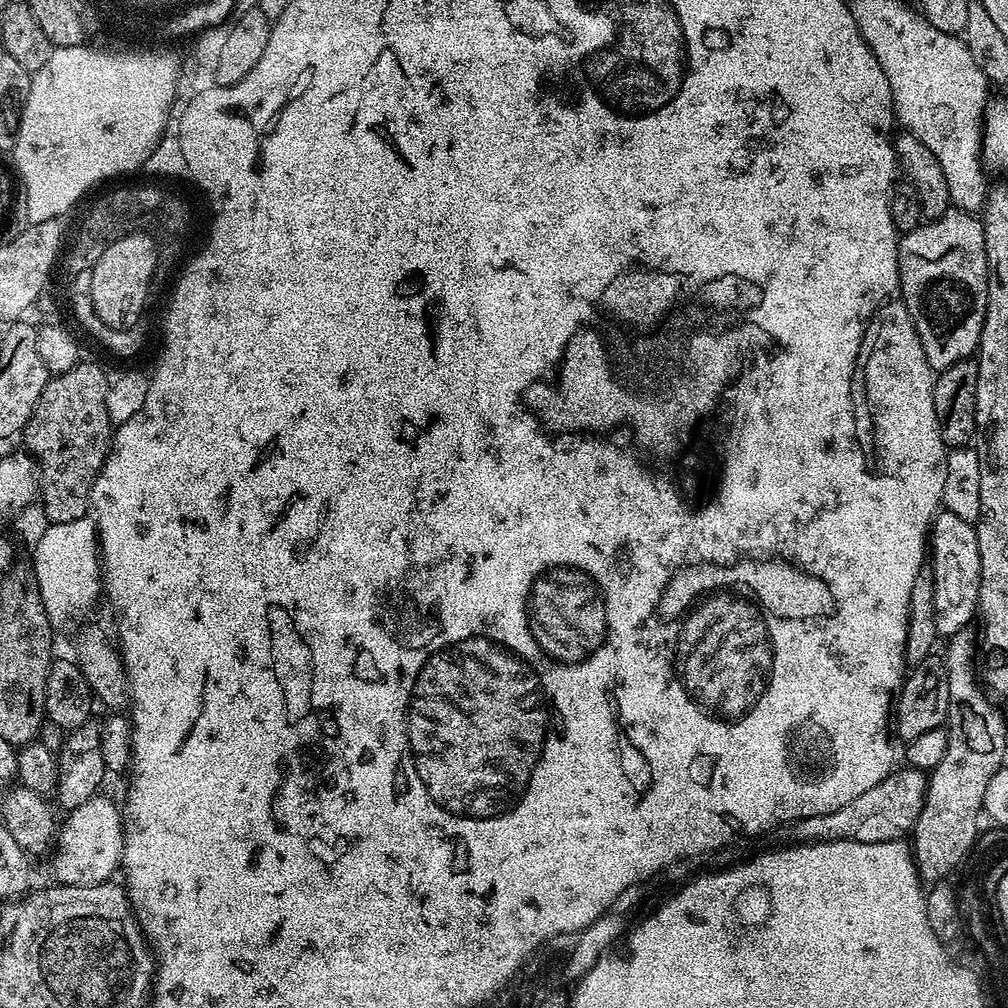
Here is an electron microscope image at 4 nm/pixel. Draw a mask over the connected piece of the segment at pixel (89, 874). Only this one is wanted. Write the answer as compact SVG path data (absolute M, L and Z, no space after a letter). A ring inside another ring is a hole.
M97 794L92 796L86 802L82 802L82 806L78 806L77 808L71 809L67 813L68 816L65 818L63 817L62 823L59 825L58 828L58 837L56 840L56 851L58 850L58 855L55 856L52 862L52 872L56 875L54 878L56 884L69 884L70 886L90 886L91 884L107 884L109 881L113 879L112 876L115 872L118 872L118 869L121 867L123 858L124 858L124 829L126 827L125 821L122 819L122 812L116 809L116 804L112 800L107 800L104 797L104 794Z

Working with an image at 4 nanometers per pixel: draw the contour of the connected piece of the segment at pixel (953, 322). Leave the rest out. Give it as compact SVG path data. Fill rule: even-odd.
M950 207L947 212L942 214L936 220L922 222L914 230L903 233L899 237L900 249L898 250L898 270L900 271L900 289L902 290L902 299L910 318L914 322L914 330L922 342L922 350L926 354L926 362L933 370L949 368L954 366L954 362L962 362L969 359L975 353L978 346L978 338L982 334L982 318L986 318L986 242L984 241L983 223L973 213L961 212L960 209Z

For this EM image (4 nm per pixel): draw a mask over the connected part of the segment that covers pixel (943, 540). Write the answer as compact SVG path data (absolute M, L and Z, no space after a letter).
M941 510L936 513L930 529L930 567L934 570L934 618L936 631L941 637L950 638L956 632L965 631L968 623L973 623L978 609L978 582L980 581L980 559L978 558L978 538L970 521L963 521L957 514Z

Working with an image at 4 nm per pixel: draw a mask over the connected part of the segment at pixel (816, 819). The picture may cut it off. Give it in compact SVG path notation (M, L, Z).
M904 766L904 769L897 769L846 806L830 814L814 815L812 818L797 821L791 827L791 839L797 843L838 840L886 842L903 839L916 824L918 814L921 813L926 788L927 775L921 769Z

